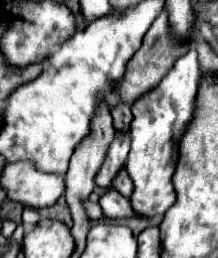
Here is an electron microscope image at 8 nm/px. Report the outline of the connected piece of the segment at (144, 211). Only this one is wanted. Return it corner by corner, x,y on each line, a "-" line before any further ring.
191,48
185,56
181,56
169,74
151,90
131,106
133,120
129,124
131,134
131,150
127,158
127,172
133,180
131,192
131,208
141,218
151,218
157,214
165,214
169,206
175,202
175,188
173,188
173,172
177,162
177,142
183,134
185,124
193,116
193,102
197,94
197,86
201,80
201,70
197,62
197,52

